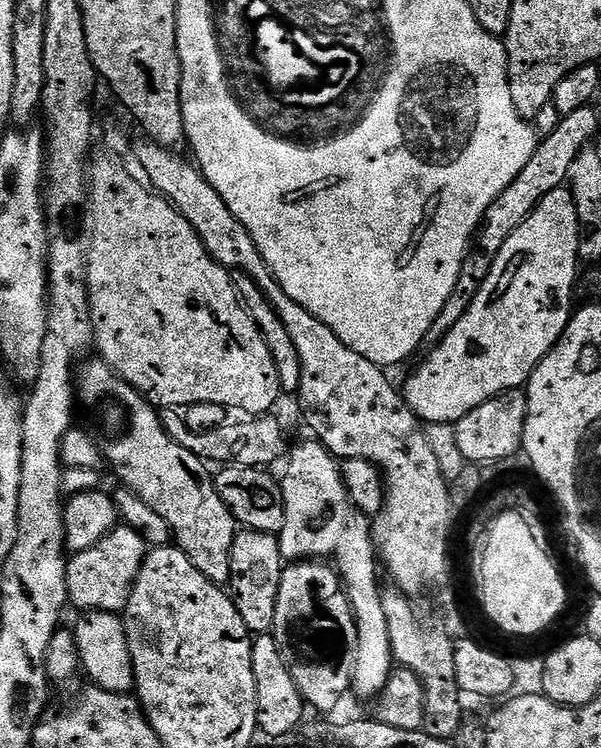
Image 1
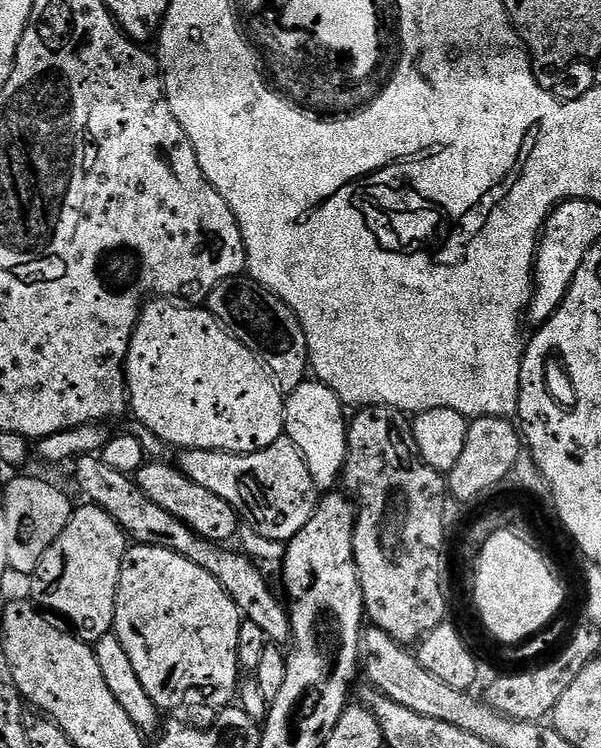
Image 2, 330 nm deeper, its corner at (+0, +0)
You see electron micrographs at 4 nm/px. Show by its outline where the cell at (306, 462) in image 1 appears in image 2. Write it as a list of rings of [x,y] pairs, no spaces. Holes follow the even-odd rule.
[[[315,378],[305,379],[295,390],[287,393],[284,401],[284,435],[298,446],[306,462],[306,470],[310,470],[310,478],[314,478],[320,490],[335,489],[342,480],[348,453],[348,424],[346,416],[344,420],[344,412],[346,406],[338,394]]]

